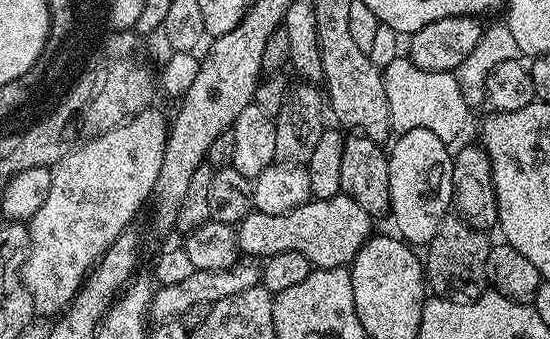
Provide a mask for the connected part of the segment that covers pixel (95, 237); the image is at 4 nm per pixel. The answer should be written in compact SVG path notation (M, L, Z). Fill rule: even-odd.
M149 109L128 119L120 127L101 135L93 135L86 143L73 146L68 156L62 157L51 168L50 197L34 213L28 223L30 249L24 263L22 278L36 306L37 316L59 316L83 288L86 276L108 252L119 235L133 226L132 218L144 202L153 198L158 181L158 169L162 169L164 146L170 130L169 120L157 109Z

